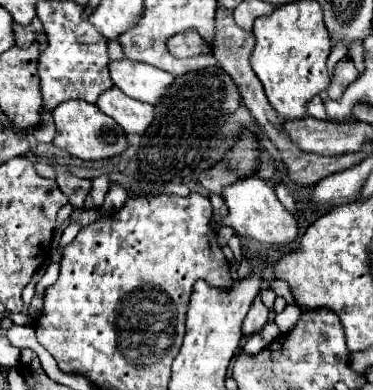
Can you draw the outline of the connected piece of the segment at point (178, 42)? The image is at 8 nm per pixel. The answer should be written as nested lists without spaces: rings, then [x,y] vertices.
[[[186,31],[168,39],[168,49],[174,57],[194,57],[194,55],[208,55],[210,47],[204,45],[202,37],[196,31]]]

